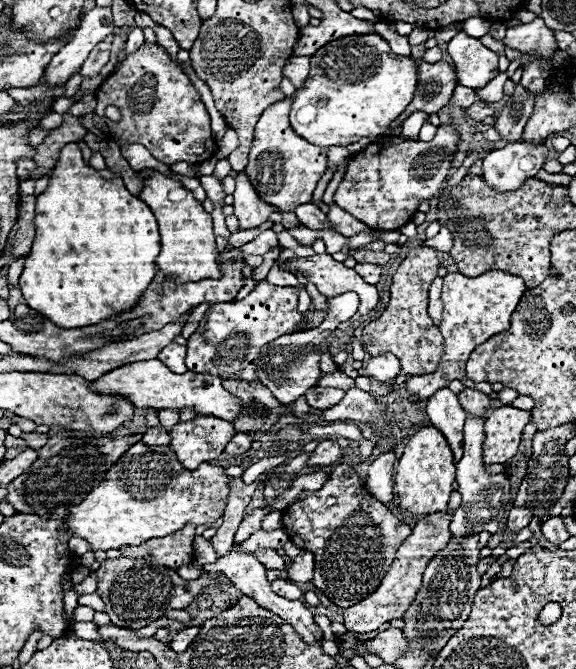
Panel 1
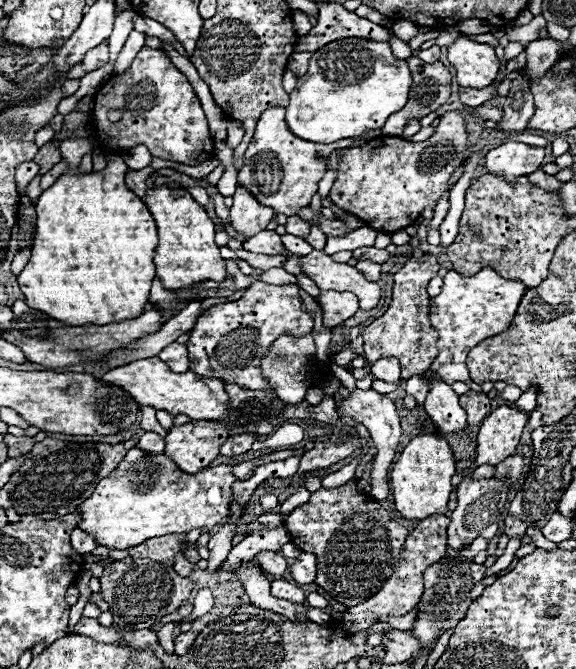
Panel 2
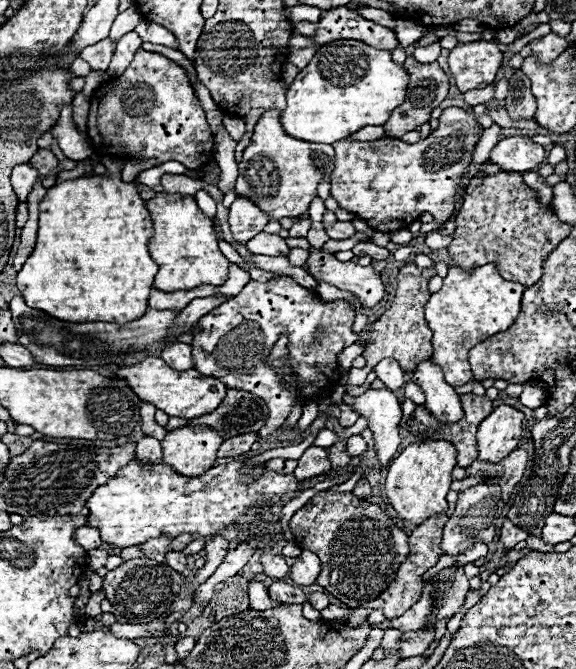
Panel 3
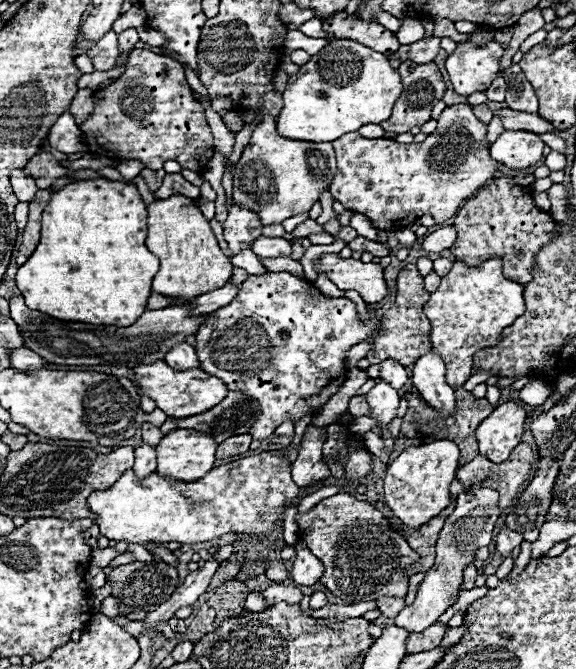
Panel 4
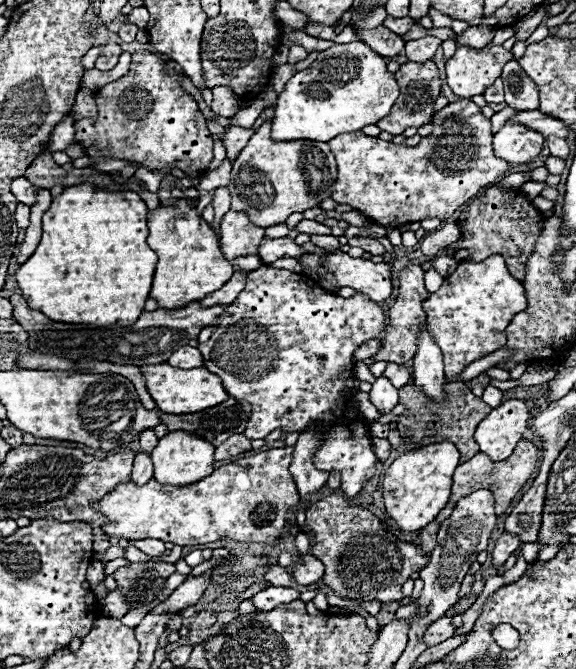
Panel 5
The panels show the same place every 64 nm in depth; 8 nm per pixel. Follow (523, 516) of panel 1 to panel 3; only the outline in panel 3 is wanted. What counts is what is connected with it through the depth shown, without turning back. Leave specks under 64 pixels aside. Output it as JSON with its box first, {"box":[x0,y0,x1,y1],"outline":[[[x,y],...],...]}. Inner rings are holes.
{"box":[500,520,528,548],"outline":[[[506,520],[506,522],[502,524],[502,530],[500,530],[500,540],[504,542],[504,546],[506,546],[506,548],[512,548],[514,544],[518,544],[520,540],[526,540],[526,538],[528,538],[528,534],[526,534],[520,526],[512,524],[510,520]]]}

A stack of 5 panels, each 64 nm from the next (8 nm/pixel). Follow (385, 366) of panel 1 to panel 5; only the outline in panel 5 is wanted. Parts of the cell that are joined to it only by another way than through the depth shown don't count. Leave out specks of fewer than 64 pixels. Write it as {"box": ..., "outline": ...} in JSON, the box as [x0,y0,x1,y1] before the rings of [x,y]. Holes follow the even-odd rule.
{"box":[384,362,412,388],"outline":[[[388,362],[384,374],[388,376],[388,380],[392,380],[392,384],[396,388],[402,388],[402,386],[406,386],[412,380],[412,374],[408,372],[408,368],[400,366],[400,364],[394,364],[394,362]]]}

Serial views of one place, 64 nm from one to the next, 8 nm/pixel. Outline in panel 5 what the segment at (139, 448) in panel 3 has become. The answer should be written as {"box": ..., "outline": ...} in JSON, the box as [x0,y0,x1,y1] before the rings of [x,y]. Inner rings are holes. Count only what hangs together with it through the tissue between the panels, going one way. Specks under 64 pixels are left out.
{"box":[132,452,154,484],"outline":[[[138,452],[134,458],[134,468],[132,468],[132,480],[136,484],[146,484],[150,478],[154,476],[154,466],[152,466],[152,458],[146,452]]]}

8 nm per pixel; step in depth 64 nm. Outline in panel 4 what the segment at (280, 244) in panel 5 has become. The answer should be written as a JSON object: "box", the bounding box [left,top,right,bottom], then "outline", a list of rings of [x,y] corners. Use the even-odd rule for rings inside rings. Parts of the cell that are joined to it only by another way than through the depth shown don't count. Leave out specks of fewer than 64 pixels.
{"box":[252,236,292,258],"outline":[[[260,236],[252,242],[252,252],[258,256],[266,256],[266,258],[280,258],[280,256],[290,256],[292,244],[286,238]]]}

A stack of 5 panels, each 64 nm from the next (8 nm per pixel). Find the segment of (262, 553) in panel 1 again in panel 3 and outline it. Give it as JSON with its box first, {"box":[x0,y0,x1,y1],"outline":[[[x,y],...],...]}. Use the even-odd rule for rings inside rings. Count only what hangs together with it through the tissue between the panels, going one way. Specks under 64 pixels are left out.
{"box":[260,552,288,580],"outline":[[[264,552],[264,554],[260,556],[260,562],[262,562],[262,566],[264,566],[264,572],[266,572],[272,580],[282,580],[282,578],[288,574],[288,564],[284,562],[282,556]]]}

